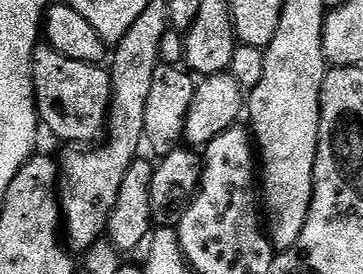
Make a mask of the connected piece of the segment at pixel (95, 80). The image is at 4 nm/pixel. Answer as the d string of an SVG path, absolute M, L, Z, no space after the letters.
M40 43L32 53L32 78L39 120L43 128L45 125L58 140L72 141L68 143L96 143L105 136L108 124L108 105L112 101L112 74L107 68L75 62L74 59L68 59L65 55L59 54L49 44Z

